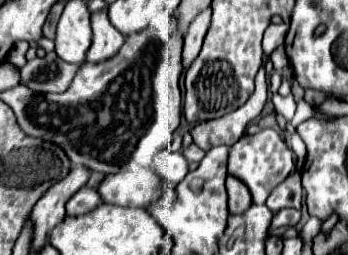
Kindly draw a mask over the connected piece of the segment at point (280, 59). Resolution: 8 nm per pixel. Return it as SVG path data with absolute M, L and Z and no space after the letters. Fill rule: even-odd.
M279 46L270 55L269 59L274 61L274 69L282 71L288 65L288 57L286 57L285 47Z

